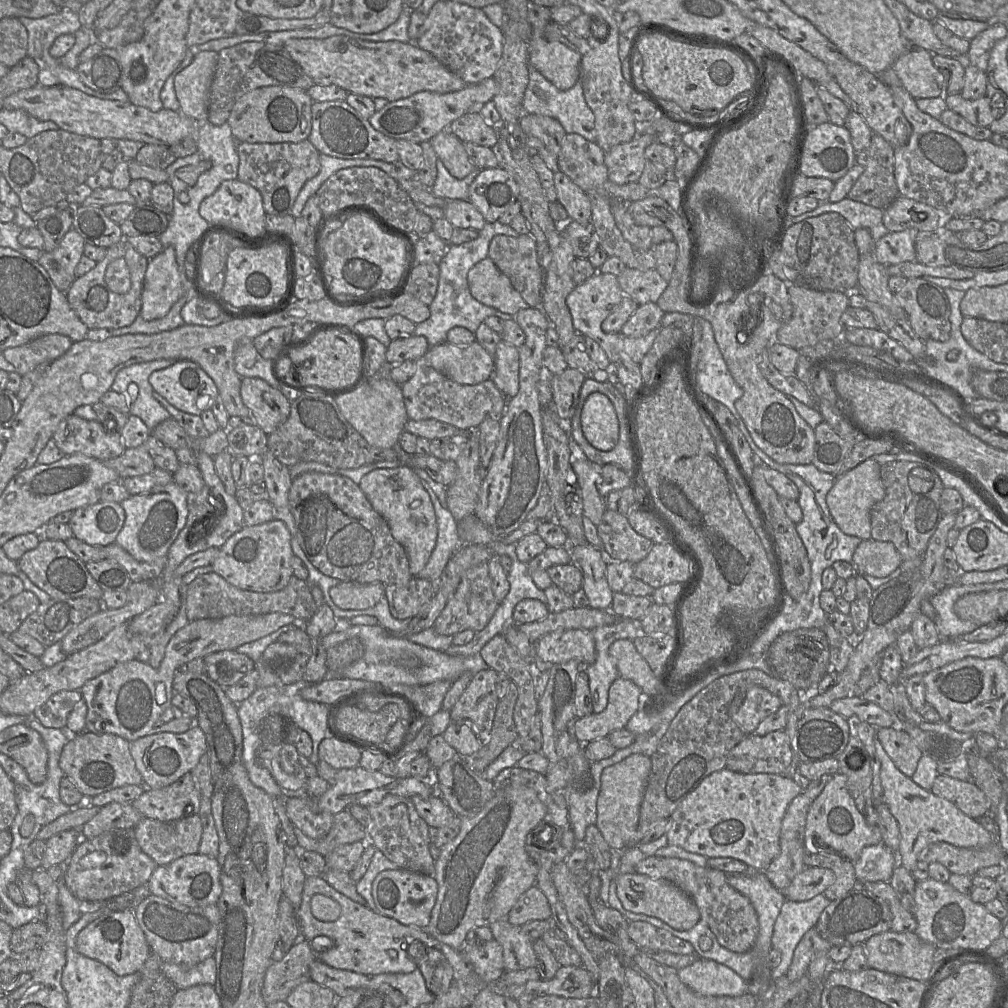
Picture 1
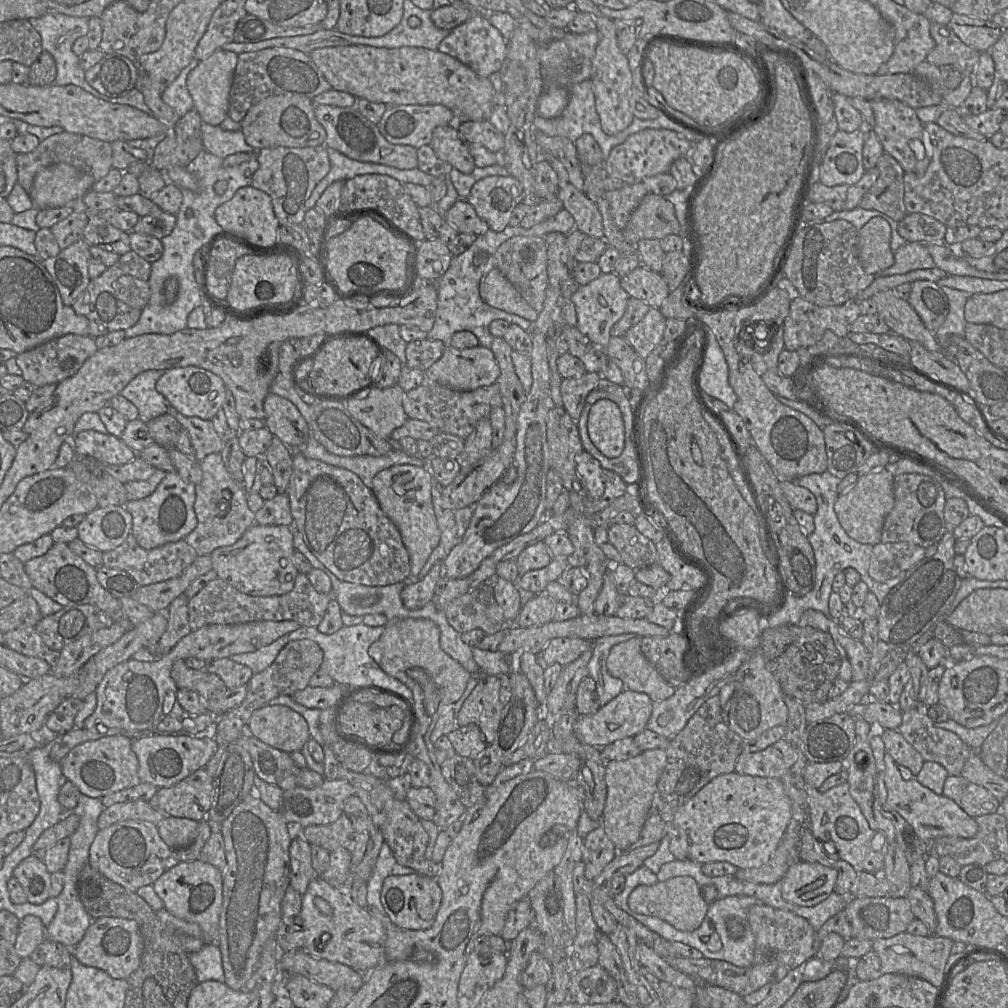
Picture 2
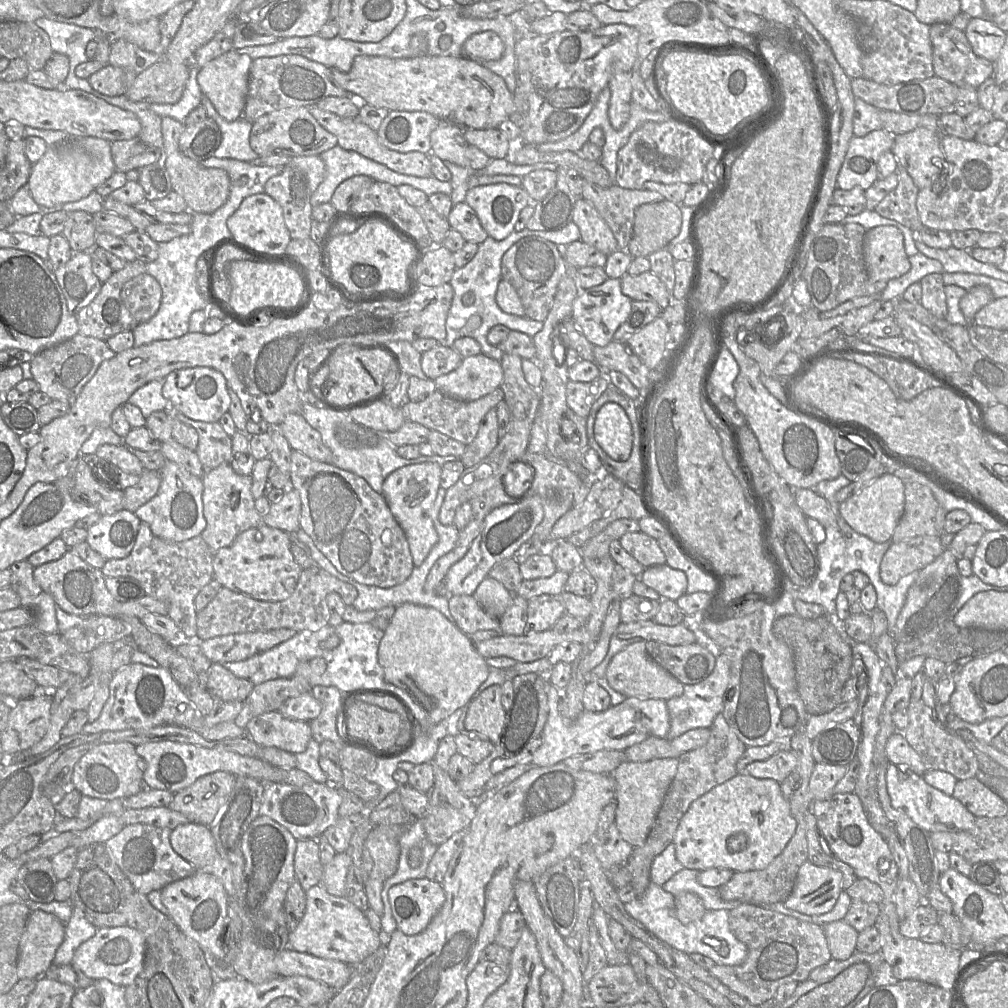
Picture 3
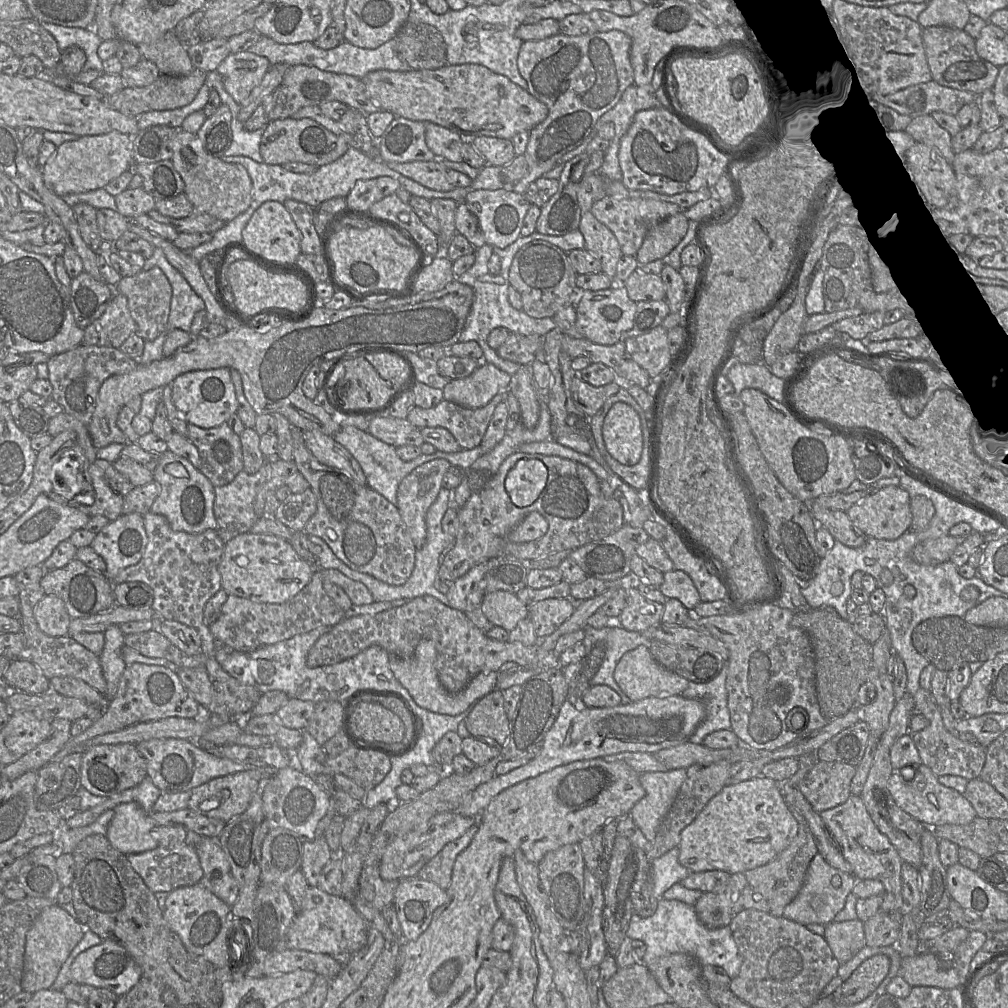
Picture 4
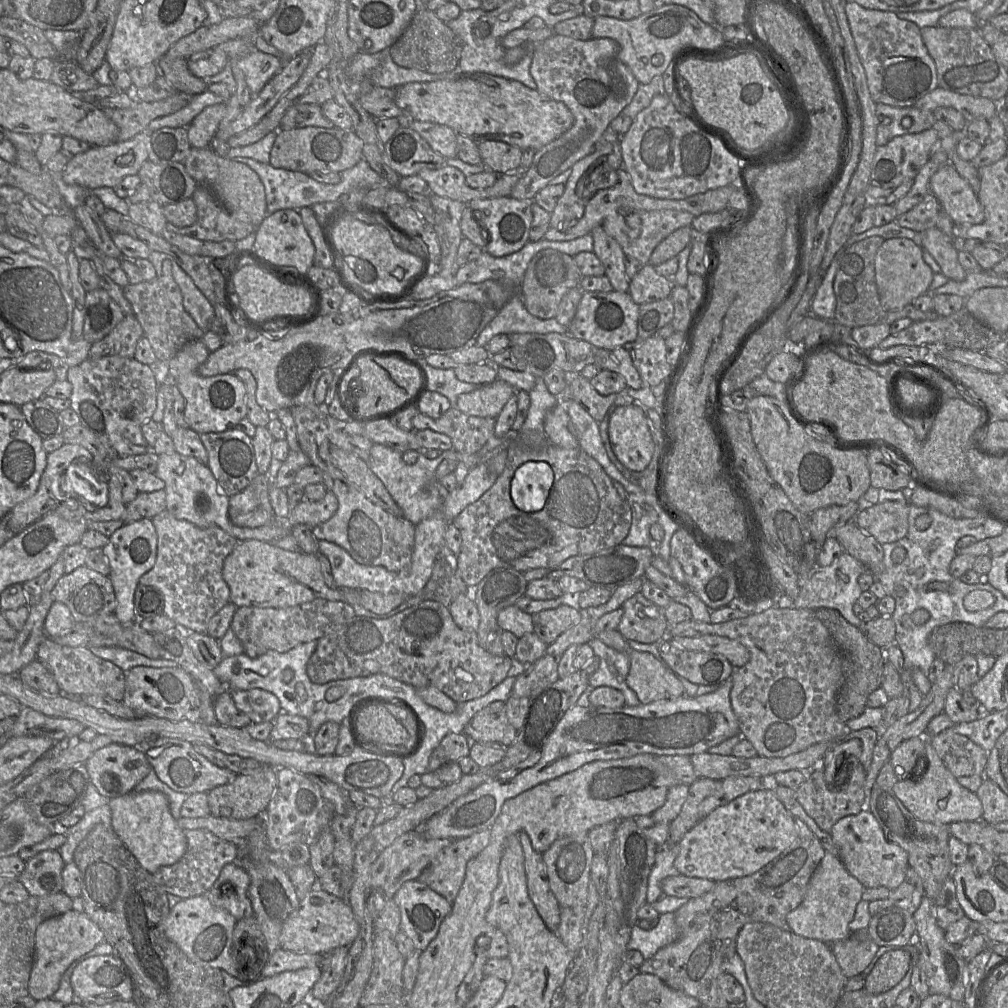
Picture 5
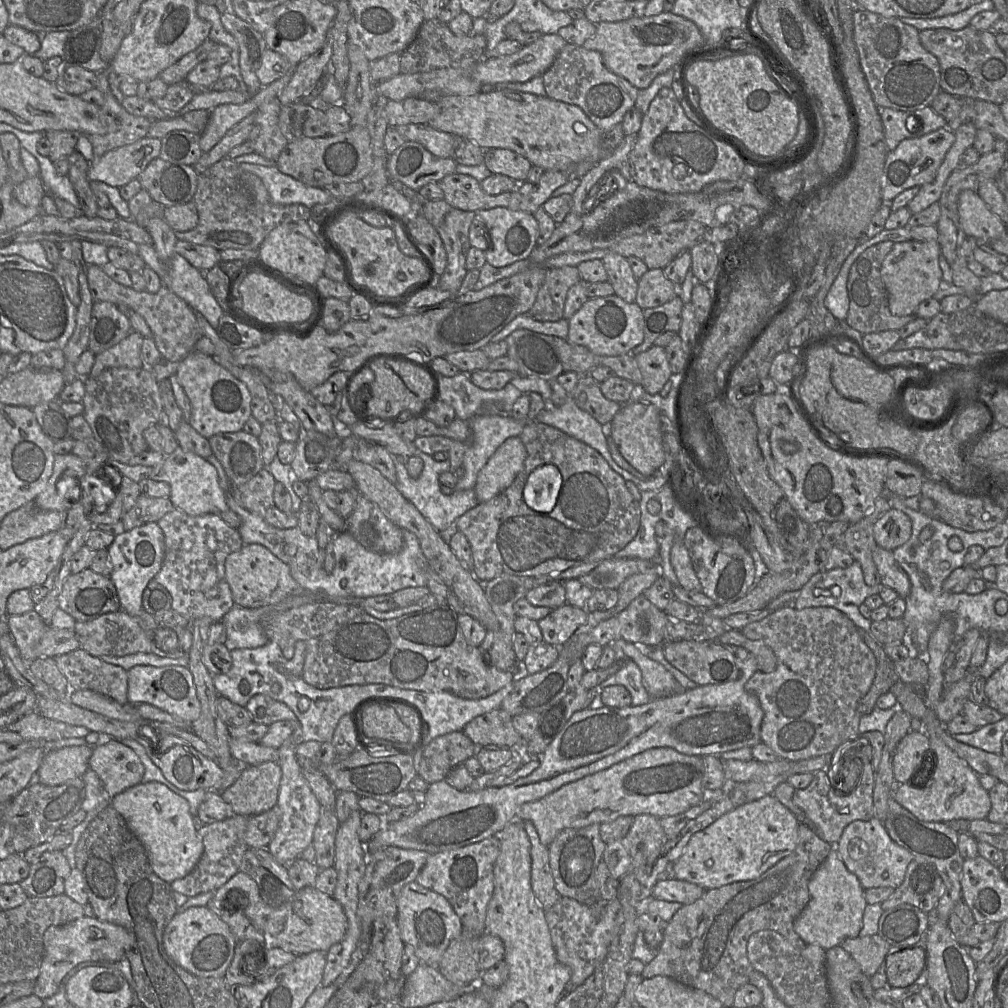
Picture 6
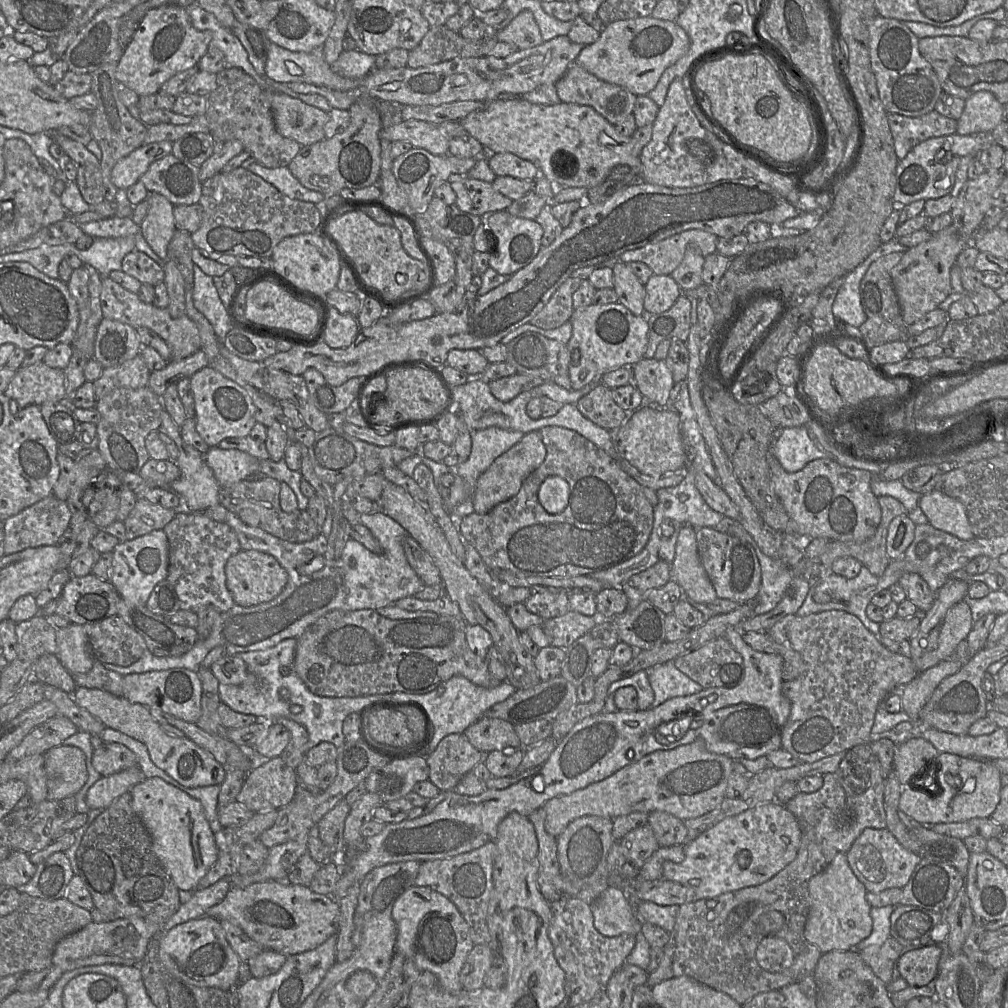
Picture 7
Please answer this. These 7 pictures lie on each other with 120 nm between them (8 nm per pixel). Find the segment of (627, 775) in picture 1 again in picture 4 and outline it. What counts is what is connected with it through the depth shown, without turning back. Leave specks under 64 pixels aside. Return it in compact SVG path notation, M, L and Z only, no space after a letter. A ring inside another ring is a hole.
M684 768L640 773L639 780L645 790L645 796L633 806L629 816L651 843L685 779Z

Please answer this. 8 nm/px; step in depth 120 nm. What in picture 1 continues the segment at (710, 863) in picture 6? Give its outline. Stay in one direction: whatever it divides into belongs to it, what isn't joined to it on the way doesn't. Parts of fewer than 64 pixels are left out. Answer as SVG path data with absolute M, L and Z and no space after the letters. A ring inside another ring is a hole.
M723 768L714 771L706 776L697 788L692 791L686 798L677 806L670 817L670 827L666 832L668 845L679 846L684 850L705 856L706 858L734 858L744 862L750 869L755 871L764 871L780 851L780 831L782 819L791 801L802 791L801 787L790 778L783 775L772 773L740 773Z

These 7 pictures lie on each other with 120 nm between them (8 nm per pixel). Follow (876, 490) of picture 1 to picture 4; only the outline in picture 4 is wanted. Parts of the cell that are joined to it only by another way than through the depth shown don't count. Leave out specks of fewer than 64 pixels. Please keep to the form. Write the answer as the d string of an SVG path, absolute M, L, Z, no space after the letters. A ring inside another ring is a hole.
M886 486L854 504L846 514L867 537L893 541L910 529L909 493L900 486Z

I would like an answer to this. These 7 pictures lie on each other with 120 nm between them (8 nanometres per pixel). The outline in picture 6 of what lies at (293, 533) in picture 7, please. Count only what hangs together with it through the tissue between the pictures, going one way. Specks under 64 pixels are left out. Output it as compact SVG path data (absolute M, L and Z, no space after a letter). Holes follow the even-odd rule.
M262 468L248 482L232 487L231 495L236 502L251 513L262 517L268 524L279 529L298 527L296 514L285 514L279 510L273 499L276 480Z

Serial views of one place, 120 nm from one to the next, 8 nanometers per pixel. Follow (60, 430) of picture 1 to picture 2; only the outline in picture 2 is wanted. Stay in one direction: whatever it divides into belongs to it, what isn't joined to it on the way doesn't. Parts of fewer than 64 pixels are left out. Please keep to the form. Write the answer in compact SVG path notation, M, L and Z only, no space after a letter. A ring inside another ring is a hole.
M84 430L73 436L72 446L76 457L93 457L112 465L129 463L137 456L121 438L94 430Z

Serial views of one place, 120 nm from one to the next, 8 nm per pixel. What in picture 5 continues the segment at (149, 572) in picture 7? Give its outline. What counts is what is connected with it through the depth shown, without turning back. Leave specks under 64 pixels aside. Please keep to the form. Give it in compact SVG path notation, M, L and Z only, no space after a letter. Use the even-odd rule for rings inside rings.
M142 519L125 523L109 537L102 551L110 567L109 578L116 597L114 615L122 624L133 624L136 622L134 594L139 585L139 579L150 571L156 562L157 533L152 520Z

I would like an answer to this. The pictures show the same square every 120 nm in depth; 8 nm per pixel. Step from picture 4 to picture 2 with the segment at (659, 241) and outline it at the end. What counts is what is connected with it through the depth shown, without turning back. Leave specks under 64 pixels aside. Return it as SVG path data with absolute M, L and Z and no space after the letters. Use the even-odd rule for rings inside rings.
M648 193L632 212L623 235L635 246L642 239L660 240L667 235L678 235L680 230L673 204L664 196Z

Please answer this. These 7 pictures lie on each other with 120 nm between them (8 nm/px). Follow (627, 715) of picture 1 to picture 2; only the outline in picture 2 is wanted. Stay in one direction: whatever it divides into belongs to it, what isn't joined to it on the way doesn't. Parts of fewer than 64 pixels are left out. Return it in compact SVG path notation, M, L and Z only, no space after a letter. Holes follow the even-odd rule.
M625 688L614 699L591 715L580 716L575 725L578 738L585 743L602 748L616 740L634 737L646 729L651 716L653 700L646 694Z

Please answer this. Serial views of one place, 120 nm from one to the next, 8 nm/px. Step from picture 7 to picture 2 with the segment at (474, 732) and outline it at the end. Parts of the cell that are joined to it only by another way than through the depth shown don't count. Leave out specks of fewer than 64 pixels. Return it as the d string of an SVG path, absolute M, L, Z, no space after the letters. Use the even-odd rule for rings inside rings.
M496 675L482 676L463 703L456 718L460 727L470 724L477 725L487 745L494 740L503 709L499 695L499 677Z

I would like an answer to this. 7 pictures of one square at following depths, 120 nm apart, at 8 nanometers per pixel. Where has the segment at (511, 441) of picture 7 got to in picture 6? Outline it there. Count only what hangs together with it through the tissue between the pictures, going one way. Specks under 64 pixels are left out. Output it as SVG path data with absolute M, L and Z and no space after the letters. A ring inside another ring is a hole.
M475 416L469 421L471 429L470 443L467 444L467 449L464 455L463 468L465 473L462 478L458 479L458 482L453 490L468 490L474 489L479 472L487 464L496 450L509 438L518 437L522 431L526 422L532 422L528 419L526 421L514 420L511 416Z

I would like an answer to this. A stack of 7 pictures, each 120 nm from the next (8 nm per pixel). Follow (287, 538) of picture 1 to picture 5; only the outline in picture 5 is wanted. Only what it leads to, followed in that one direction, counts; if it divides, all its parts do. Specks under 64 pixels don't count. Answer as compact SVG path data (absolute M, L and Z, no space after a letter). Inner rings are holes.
M257 539L240 541L224 559L222 576L230 589L230 601L237 607L281 608L302 604L316 598L359 605L360 591L330 588L326 585L317 555L281 549Z

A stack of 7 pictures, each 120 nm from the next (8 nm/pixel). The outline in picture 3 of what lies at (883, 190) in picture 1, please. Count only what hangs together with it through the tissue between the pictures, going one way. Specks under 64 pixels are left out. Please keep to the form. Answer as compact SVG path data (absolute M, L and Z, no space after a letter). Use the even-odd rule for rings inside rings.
M898 165L895 173L898 175L897 186L877 204L875 211L916 232L924 226L916 206L919 188L903 166Z

